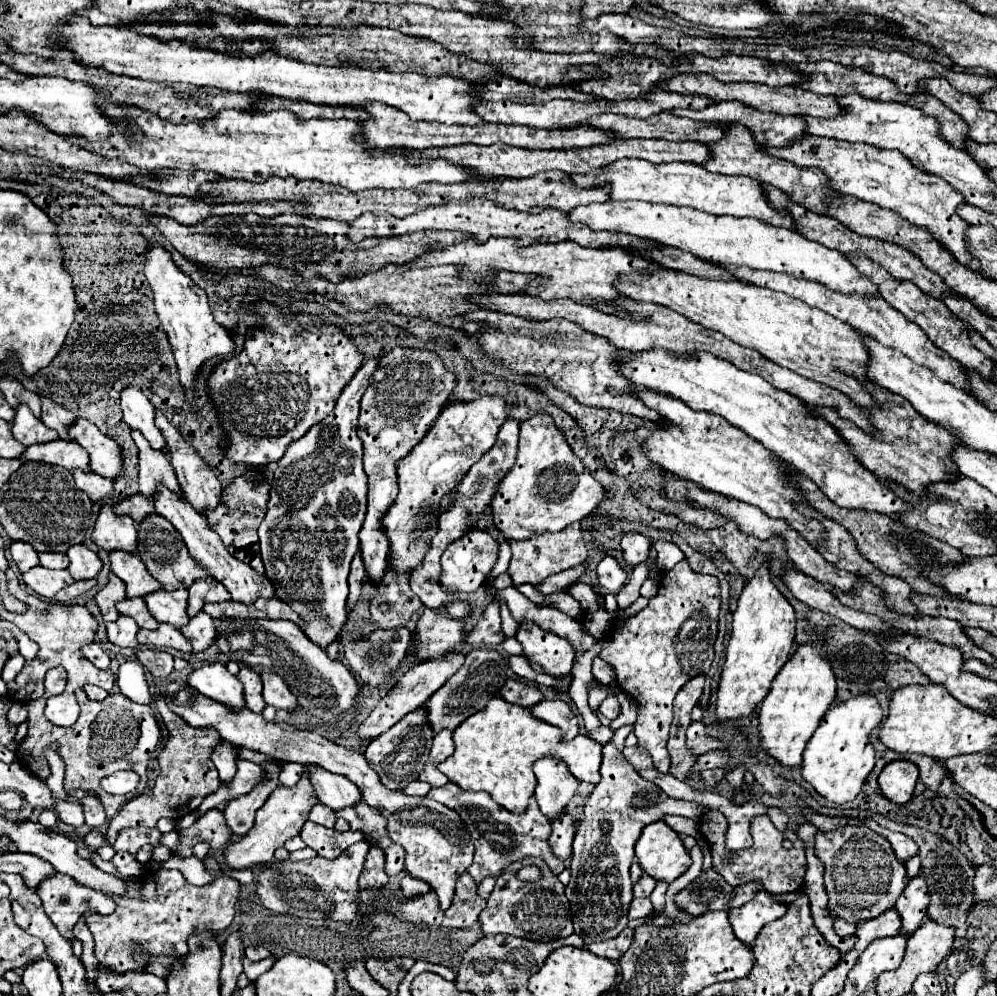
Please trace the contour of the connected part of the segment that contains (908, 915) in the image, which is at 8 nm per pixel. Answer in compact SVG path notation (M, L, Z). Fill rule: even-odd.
M920 872L908 880L904 892L900 894L900 898L896 902L896 910L902 916L900 932L906 932L910 936L924 922L928 904L930 904L928 884L924 880L924 874Z

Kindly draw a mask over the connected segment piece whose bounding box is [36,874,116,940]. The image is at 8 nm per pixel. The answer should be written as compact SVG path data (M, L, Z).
M56 874L54 878L44 880L36 892L44 904L48 918L56 924L66 940L74 938L72 928L78 922L80 914L88 908L94 908L102 915L111 914L116 908L112 898L92 888L84 888L82 884L76 884L70 876L64 874Z

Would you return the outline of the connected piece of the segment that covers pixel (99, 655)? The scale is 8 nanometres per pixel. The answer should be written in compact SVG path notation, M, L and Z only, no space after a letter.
M96 642L86 644L86 646L82 648L82 654L84 654L94 666L98 666L98 668L104 668L104 670L106 670L106 668L109 667L110 657L102 650L102 646L96 644Z

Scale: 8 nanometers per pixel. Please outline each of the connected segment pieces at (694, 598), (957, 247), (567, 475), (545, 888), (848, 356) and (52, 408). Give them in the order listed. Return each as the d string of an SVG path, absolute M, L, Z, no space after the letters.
M682 560L672 570L662 572L660 584L658 584L658 594L654 598L650 598L646 608L642 608L632 618L616 622L614 630L606 638L608 640L606 646L600 652L602 660L612 666L618 686L640 704L638 706L640 708L638 720L634 724L634 734L638 738L638 746L646 748L652 754L654 766L664 774L670 768L666 740L668 740L668 730L670 730L670 722L672 722L672 700L674 700L676 692L690 678L708 672L708 668L714 660L718 614L720 614L720 582L718 582L718 578L710 576L710 574L698 574L692 568L688 568L688 562Z
M806 136L786 148L766 148L766 152L790 160L796 166L816 166L824 170L830 178L830 184L840 194L850 194L864 202L878 204L880 208L892 210L916 226L928 228L932 236L942 242L956 256L956 260L960 260L960 264L972 270L980 268L966 248L966 228L970 224L958 216L958 208L966 204L964 196L960 196L960 192L956 192L946 180L940 180L940 176L912 168L912 162L904 160L902 152L880 150L868 144L848 144L842 140L818 136Z
M542 412L520 424L516 464L500 482L492 500L494 524L506 538L526 540L534 532L556 532L572 522L580 522L582 518L590 516L598 504L608 500L608 496L610 492L572 452L564 432L556 428L554 418Z
M512 864L506 868L488 898L488 906L480 914L480 924L484 934L512 934L536 942L550 942L556 938L570 936L572 918L570 918L570 904L564 894L564 884L558 880L550 868L542 870L544 878L538 882L522 882L514 876Z
M676 270L656 272L652 276L628 274L616 282L616 288L632 300L668 306L704 328L722 332L740 346L754 348L768 360L804 378L836 388L864 412L870 412L876 406L866 388L866 382L870 382L866 376L870 358L866 356L866 346L860 332L822 310L804 304L802 300L746 282L706 280Z
M40 396L40 398L42 398L42 422L48 428L56 430L60 438L66 438L68 440L66 426L76 420L76 414L70 412L68 408L64 408L62 404L56 404L54 400L50 400L46 396Z

